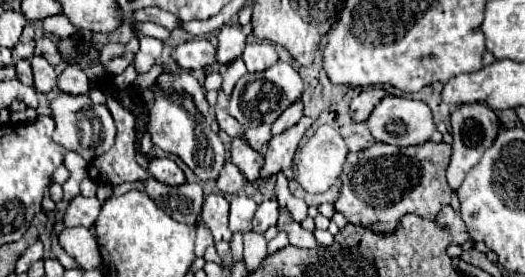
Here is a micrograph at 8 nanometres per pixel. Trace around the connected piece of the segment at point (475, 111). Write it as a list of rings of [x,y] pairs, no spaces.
[[[465,103],[459,105],[453,113],[451,113],[451,135],[453,135],[453,153],[451,153],[451,163],[447,167],[447,183],[449,187],[455,191],[459,189],[459,185],[463,183],[467,171],[477,165],[477,161],[481,159],[483,151],[495,141],[497,133],[499,133],[501,125],[497,115],[483,103]]]

